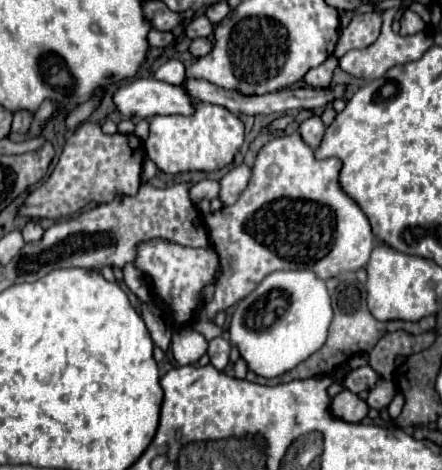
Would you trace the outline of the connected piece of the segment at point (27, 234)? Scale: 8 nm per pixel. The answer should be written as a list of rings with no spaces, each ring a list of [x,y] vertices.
[[[28,221],[26,227],[22,229],[24,241],[38,241],[38,239],[42,239],[42,233],[44,233],[44,229],[36,221]]]

